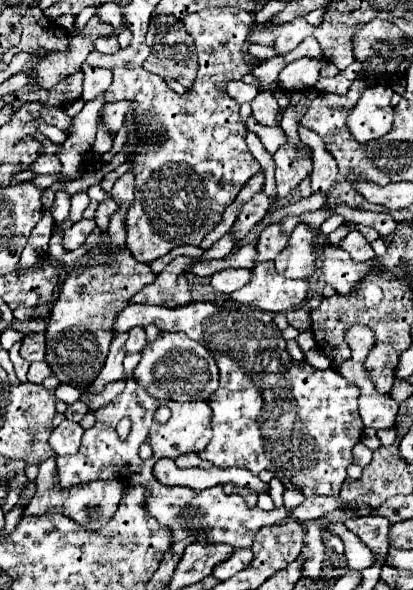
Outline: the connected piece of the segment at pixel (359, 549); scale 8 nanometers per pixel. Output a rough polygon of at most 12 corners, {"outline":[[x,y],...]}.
{"outline":[[343,522],[325,528],[343,540],[349,570],[365,570],[377,560]]}

